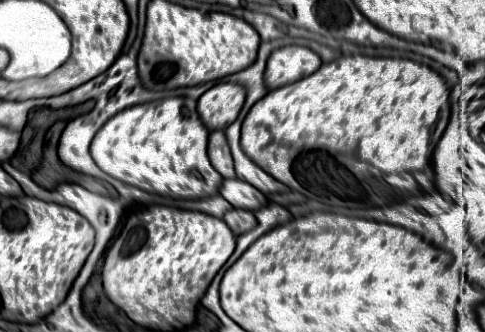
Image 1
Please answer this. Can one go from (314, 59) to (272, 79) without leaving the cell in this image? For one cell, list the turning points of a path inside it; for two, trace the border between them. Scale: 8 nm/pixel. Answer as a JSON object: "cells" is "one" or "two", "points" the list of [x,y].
{"cells":"one","points":[[298,55],[281,81]]}

